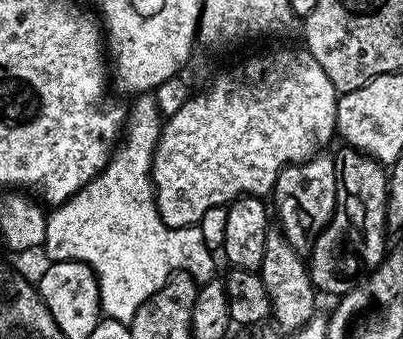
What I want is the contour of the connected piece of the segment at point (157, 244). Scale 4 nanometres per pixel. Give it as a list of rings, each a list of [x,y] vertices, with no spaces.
[[[153,93],[140,94],[131,101],[134,103],[129,103],[124,133],[114,153],[110,156],[110,163],[108,163],[108,165],[105,166],[89,184],[84,188],[80,188],[71,196],[71,198],[62,203],[61,206],[53,207],[53,209],[49,211],[46,219],[46,241],[44,243],[44,251],[46,250],[47,259],[49,259],[50,262],[83,262],[84,264],[88,264],[92,268],[92,272],[98,278],[103,315],[107,318],[115,318],[117,322],[126,322],[128,318],[128,310],[126,314],[126,278],[130,282],[135,282],[140,289],[146,290],[145,292],[150,292],[165,284],[171,276],[179,272],[190,274],[194,277],[194,281],[199,284],[209,282],[216,274],[216,270],[214,270],[215,255],[204,244],[204,236],[200,236],[197,225],[185,226],[184,228],[166,226],[158,211],[158,205],[154,202],[154,179],[150,176],[150,165],[154,162],[154,153],[158,147],[158,138],[162,135],[162,128],[164,125],[164,113],[162,114],[162,110],[158,107],[158,102],[154,97],[155,95]]]

